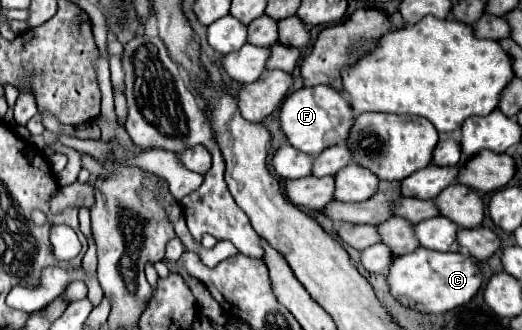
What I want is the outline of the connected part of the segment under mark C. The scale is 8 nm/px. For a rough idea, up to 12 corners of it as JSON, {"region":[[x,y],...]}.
{"region":[[417,248],[393,260],[401,304],[441,314],[483,286],[469,254]]}

